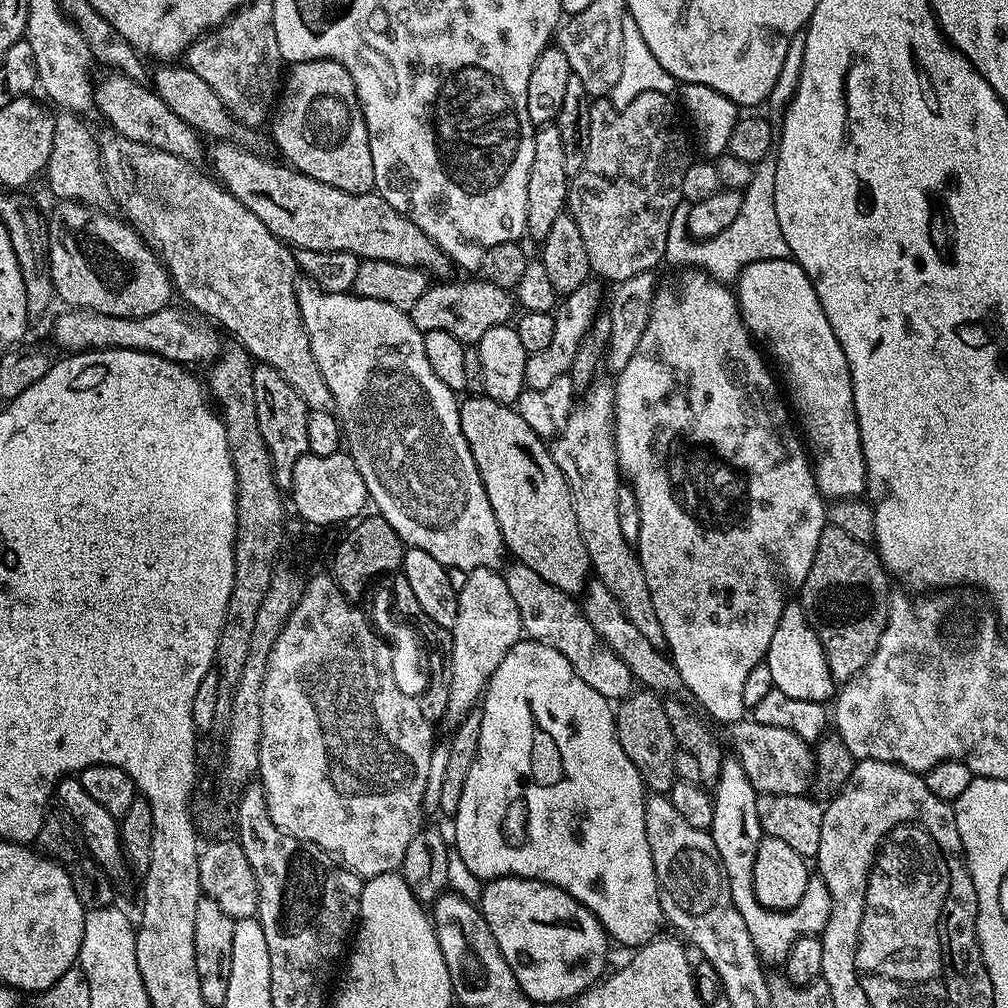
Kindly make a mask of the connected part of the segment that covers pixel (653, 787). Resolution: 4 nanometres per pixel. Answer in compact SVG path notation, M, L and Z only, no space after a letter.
M633 690L614 708L618 742L622 742L626 758L634 762L634 770L638 770L644 780L645 789L652 794L671 792L677 781L674 758L678 747L663 706L664 700L657 693L651 690Z

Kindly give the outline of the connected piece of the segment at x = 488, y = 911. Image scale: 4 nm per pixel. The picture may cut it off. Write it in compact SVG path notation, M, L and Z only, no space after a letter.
M499 876L481 887L478 907L494 934L494 942L498 942L498 950L502 950L502 958L506 958L510 970L514 970L518 986L522 986L524 993L535 1003L556 1006L560 1000L571 1002L605 975L610 937L594 913L566 894L566 890L541 880L527 880L525 876Z

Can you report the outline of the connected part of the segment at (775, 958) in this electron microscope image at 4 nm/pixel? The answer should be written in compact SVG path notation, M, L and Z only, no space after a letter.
M725 758L721 762L720 776L714 783L714 822L711 834L714 846L722 858L722 866L726 870L726 878L730 882L730 898L734 898L734 906L738 914L742 914L742 922L746 922L746 930L750 930L750 938L754 942L754 950L759 954L765 965L783 965L788 957L788 951L803 936L820 936L826 922L830 918L832 899L828 887L819 874L808 877L806 894L802 894L802 902L796 908L791 908L783 914L769 914L760 907L752 889L751 879L746 878L746 856L744 848L755 849L758 839L756 822L756 798L758 793L750 786L750 778L746 778L746 770L742 770L739 760Z

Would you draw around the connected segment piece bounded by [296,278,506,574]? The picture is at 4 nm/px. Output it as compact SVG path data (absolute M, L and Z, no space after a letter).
M307 278L301 279L296 285L296 301L300 307L304 329L310 338L310 350L314 354L314 362L318 362L318 370L332 395L334 411L340 421L343 439L346 441L346 451L354 458L354 466L358 466L358 474L362 474L362 482L366 482L371 507L376 507L373 509L379 516L390 522L390 526L394 526L398 538L403 540L407 547L426 550L430 558L438 558L438 562L442 562L449 570L461 568L461 573L467 574L473 572L475 568L496 568L499 560L506 556L504 539L498 530L498 518L494 518L494 510L490 510L490 502L486 498L486 486L482 486L478 466L474 466L474 454L470 454L470 446L462 434L457 393L450 391L437 378L434 370L430 370L430 361L426 358L424 333L416 329L411 315L386 302L378 302L374 298L347 292L326 292Z

